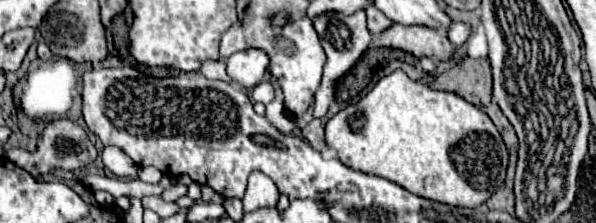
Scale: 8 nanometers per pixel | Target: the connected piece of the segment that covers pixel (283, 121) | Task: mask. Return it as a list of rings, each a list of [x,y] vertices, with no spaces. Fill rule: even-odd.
[[[274,76],[270,77],[270,82],[275,88],[276,98],[266,106],[266,117],[280,132],[288,134],[288,132],[292,132],[292,122],[290,122],[290,118],[285,115],[282,89]]]

